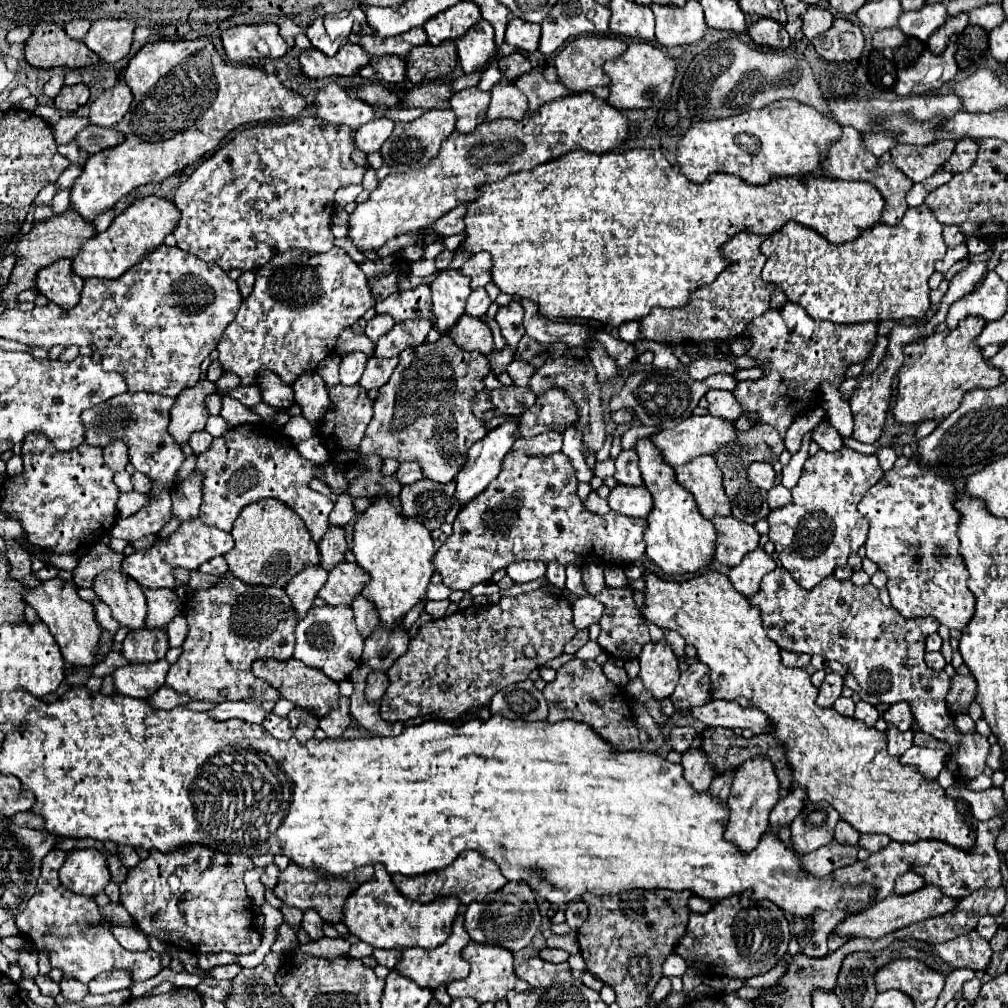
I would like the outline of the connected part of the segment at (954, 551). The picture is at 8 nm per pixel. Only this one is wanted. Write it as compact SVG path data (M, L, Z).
M900 456L892 470L884 472L878 484L874 484L866 496L860 500L858 510L870 522L870 534L864 544L866 556L878 564L878 568L888 576L888 592L892 598L892 606L904 618L918 616L934 616L940 624L950 630L964 630L964 626L974 616L974 596L968 590L968 572L958 554L960 542L956 536L960 514L954 510L956 488L950 480L940 478L934 470L922 468L918 460Z

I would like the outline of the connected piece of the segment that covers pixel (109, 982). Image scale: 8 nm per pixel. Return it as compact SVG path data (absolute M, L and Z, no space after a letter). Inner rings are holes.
M112 970L112 972L102 972L96 980L88 984L90 994L110 994L116 990L126 990L132 986L132 974L124 970Z

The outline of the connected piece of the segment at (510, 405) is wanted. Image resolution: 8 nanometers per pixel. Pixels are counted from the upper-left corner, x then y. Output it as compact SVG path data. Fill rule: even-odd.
M502 386L496 390L482 390L482 394L476 396L478 402L474 402L474 414L480 420L490 420L500 414L512 414L520 416L524 410L534 406L536 396L534 392L524 386Z

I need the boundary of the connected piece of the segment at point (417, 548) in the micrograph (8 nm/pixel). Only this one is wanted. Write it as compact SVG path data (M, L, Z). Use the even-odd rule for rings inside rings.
M374 496L372 504L358 516L354 524L352 552L356 564L368 572L370 582L362 588L366 600L374 602L380 612L380 622L392 628L404 614L426 596L426 588L432 578L432 556L436 554L430 530L416 518L402 514L398 496Z

